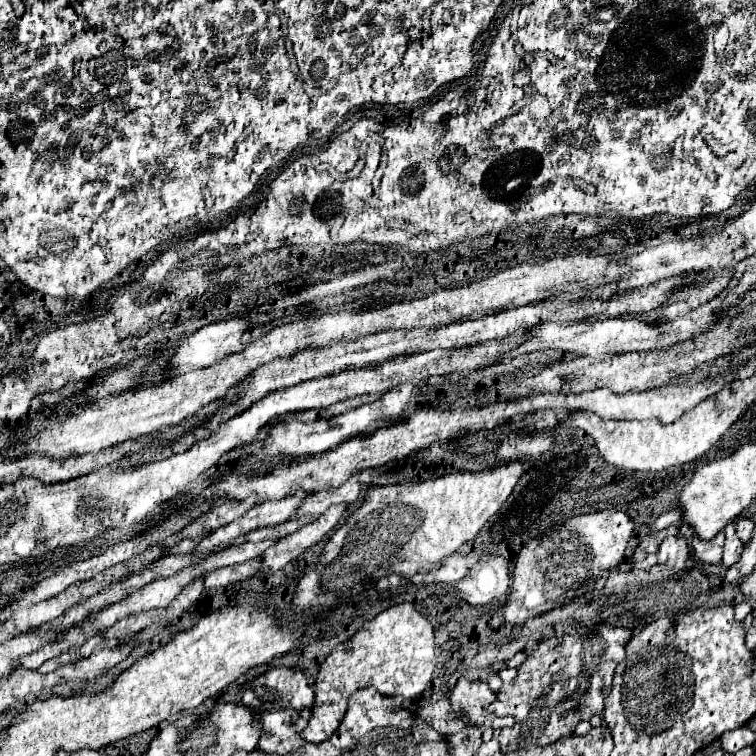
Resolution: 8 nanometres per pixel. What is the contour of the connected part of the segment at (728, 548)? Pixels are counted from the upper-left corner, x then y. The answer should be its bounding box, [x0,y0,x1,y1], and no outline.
[723,523,743,567]

